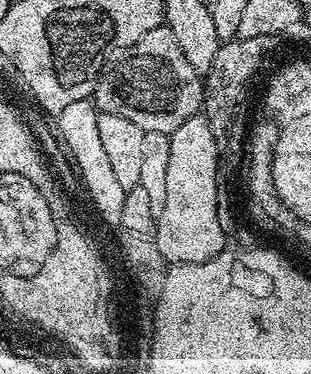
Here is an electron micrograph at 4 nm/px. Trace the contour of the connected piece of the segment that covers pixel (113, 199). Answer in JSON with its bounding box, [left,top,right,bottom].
[56,100,126,228]

